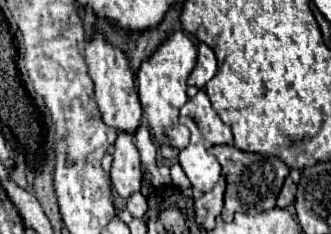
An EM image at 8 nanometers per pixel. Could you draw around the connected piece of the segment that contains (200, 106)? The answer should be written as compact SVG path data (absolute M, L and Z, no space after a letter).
M199 90L195 98L189 98L189 102L181 108L181 114L189 116L197 122L197 126L207 142L229 144L229 146L233 144L231 128L217 116L217 112L213 110L213 106L203 90Z

